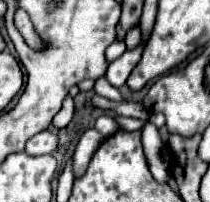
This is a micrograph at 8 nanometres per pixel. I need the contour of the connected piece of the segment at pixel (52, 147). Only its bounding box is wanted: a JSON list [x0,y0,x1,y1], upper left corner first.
[25,130,59,156]

